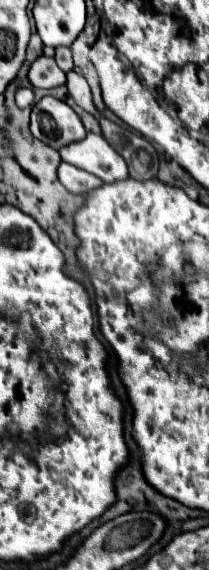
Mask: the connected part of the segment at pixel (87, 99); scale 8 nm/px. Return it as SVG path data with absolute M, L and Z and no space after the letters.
M68 72L66 78L68 78L68 80L66 80L66 86L68 86L68 92L70 92L72 100L74 100L82 110L86 110L86 112L92 114L94 118L98 118L100 112L96 110L96 106L94 106L94 102L92 102L92 92L90 92L90 86L88 86L86 78L80 76L80 74L76 74L76 72Z

